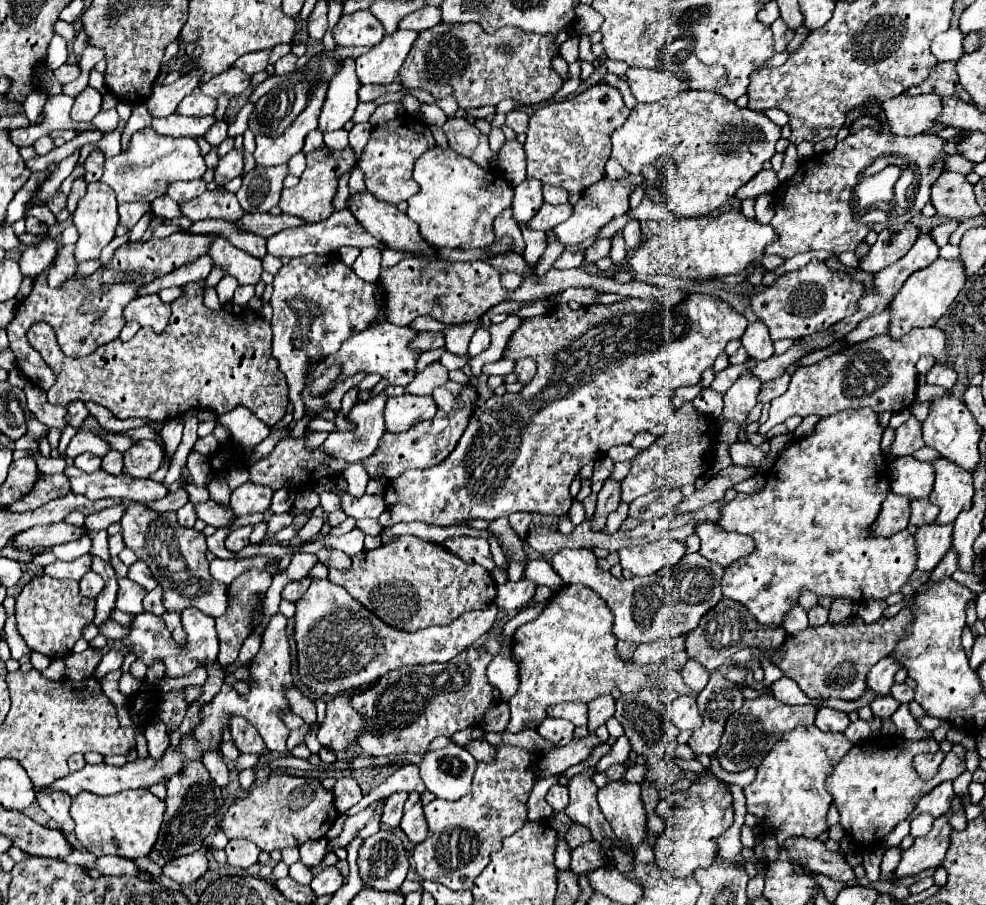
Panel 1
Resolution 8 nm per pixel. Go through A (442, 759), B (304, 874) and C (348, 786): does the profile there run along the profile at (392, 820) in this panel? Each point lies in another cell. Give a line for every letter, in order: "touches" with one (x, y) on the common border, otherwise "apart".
A: apart
B: apart
C: apart

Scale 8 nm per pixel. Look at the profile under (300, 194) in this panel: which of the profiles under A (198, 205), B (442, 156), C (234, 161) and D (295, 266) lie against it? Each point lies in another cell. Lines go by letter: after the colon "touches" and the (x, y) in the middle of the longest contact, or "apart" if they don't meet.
A: apart
B: apart
C: apart
D: apart

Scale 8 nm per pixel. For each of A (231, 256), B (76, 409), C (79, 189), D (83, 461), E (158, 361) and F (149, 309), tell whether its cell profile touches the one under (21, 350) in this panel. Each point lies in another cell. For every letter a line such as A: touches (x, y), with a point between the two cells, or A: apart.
A: touches (209, 244)
B: apart
C: apart
D: apart
E: touches (59, 349)
F: touches (125, 308)

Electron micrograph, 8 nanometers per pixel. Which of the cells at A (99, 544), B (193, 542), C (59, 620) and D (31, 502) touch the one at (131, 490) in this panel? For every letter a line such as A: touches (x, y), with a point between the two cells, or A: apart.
A: apart
B: touches (138, 502)
C: apart
D: touches (68, 480)

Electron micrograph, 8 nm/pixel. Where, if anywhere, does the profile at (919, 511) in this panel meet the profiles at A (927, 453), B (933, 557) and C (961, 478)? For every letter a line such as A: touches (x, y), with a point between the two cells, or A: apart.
A: apart
B: touches (926, 525)
C: touches (937, 507)

